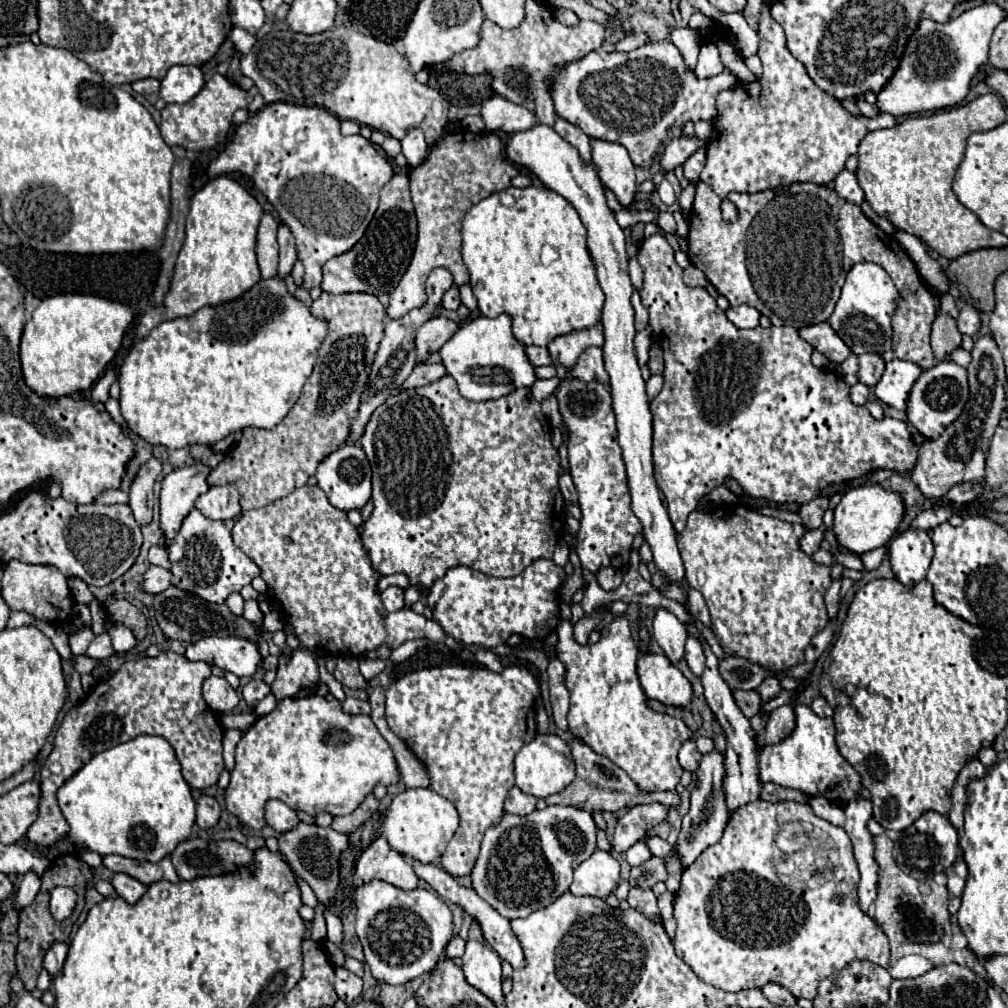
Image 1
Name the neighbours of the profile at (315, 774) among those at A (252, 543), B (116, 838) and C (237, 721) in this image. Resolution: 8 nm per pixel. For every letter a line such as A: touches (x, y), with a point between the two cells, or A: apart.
A: touches (288, 696)
B: apart
C: touches (250, 726)

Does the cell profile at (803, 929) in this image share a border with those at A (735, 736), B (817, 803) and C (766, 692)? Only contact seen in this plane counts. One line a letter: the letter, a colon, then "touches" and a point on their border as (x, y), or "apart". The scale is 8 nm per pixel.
A: touches (744, 804)
B: touches (822, 817)
C: apart

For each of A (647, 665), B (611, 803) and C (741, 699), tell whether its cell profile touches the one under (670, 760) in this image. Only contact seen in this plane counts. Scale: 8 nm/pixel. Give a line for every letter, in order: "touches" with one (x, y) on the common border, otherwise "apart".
A: touches (638, 677)
B: touches (621, 768)
C: apart

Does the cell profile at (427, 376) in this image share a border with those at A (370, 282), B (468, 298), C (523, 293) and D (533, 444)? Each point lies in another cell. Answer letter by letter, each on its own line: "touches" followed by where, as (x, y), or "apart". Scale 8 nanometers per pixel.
A: apart
B: apart
C: apart
D: touches (425, 384)

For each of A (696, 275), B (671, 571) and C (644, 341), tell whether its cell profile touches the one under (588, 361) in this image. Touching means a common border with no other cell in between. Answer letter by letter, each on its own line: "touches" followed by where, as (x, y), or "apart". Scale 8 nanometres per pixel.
A: apart
B: touches (605, 367)
C: apart

